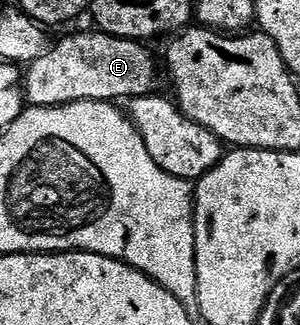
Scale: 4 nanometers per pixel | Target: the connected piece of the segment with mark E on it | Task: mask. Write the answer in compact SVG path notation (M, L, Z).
M100 29L92 30L69 35L58 43L56 40L43 57L28 64L23 75L23 95L32 106L58 107L88 99L100 103L128 101L158 90L157 63L144 42L116 39Z

